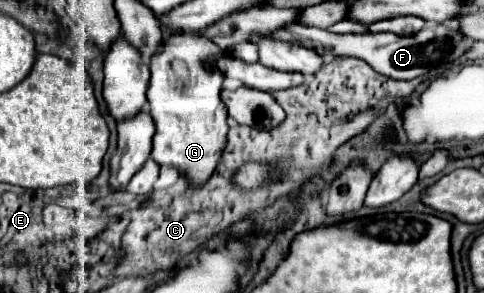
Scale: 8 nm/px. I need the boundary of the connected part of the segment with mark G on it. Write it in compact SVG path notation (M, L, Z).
M168 35L166 43L162 45L160 53L152 57L150 61L150 87L148 87L148 113L154 119L156 133L152 139L152 153L150 157L160 165L170 165L178 169L190 187L200 187L204 185L212 173L216 171L224 145L226 145L226 135L228 135L228 123L226 123L226 109L224 103L220 101L220 89L224 77L220 73L210 73L204 69L202 61L220 57L222 51L208 41L206 37L192 37L192 35Z

